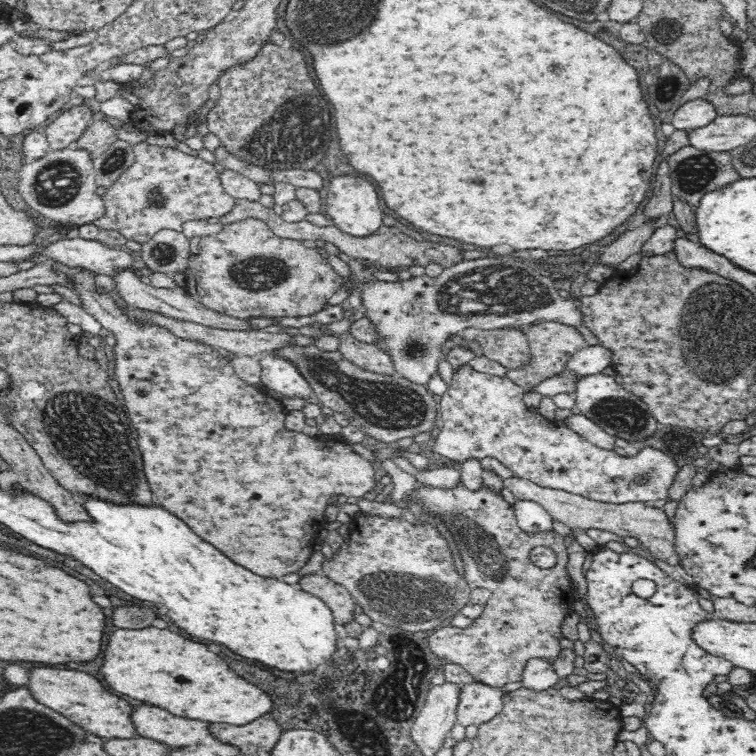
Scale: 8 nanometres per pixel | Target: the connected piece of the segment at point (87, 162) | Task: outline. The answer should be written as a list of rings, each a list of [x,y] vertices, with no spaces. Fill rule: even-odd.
[[[67,147],[50,150],[42,158],[23,160],[20,166],[20,182],[16,191],[24,199],[24,204],[37,210],[42,218],[55,221],[59,226],[82,227],[94,224],[105,213],[105,202],[96,193],[96,175],[90,151]]]

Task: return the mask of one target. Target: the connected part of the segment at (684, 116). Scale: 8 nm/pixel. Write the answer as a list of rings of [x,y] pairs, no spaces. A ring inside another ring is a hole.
[[[690,100],[674,112],[671,124],[678,130],[691,131],[711,124],[718,116],[714,105],[708,100]]]

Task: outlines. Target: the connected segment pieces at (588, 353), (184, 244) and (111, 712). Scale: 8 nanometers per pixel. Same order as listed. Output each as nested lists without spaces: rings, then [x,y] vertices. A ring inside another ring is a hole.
[[[600,344],[588,345],[586,348],[577,350],[565,368],[582,377],[600,373],[604,368],[612,366],[613,354],[611,350]]]
[[[160,230],[141,244],[141,258],[147,268],[159,273],[185,272],[190,258],[189,238],[182,231]]]
[[[34,668],[30,674],[30,692],[44,706],[64,714],[80,728],[94,732],[100,738],[134,738],[136,730],[130,720],[134,708],[120,696],[110,694],[94,676],[78,670]]]

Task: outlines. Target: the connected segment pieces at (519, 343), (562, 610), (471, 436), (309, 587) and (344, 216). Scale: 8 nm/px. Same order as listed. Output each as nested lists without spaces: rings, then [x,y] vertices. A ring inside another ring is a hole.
[[[514,327],[491,331],[470,328],[461,330],[458,335],[467,342],[476,342],[485,358],[502,364],[507,370],[520,368],[530,361],[529,340]]]
[[[461,481],[451,488],[433,487],[417,482],[412,492],[406,496],[406,504],[418,505],[422,513],[438,518],[442,526],[449,530],[450,542],[454,542],[454,550],[462,557],[463,574],[466,583],[472,589],[482,588],[488,592],[487,603],[483,605],[480,618],[474,619],[468,628],[442,628],[429,636],[430,648],[445,663],[460,664],[474,676],[479,683],[499,689],[510,682],[522,680],[522,670],[526,660],[545,658],[550,662],[560,654],[560,626],[562,618],[568,615],[576,600],[572,594],[572,582],[567,572],[569,564],[568,551],[564,539],[556,531],[524,532],[517,523],[514,507],[508,503],[501,493],[490,490],[482,484],[480,488],[470,490]],[[536,546],[552,548],[556,553],[558,564],[548,570],[542,570],[530,560],[530,551]]]
[[[468,365],[462,366],[453,374],[451,386],[441,396],[438,406],[440,425],[433,437],[435,443],[430,450],[457,462],[468,458],[482,459],[492,456],[510,468],[516,477],[531,480],[544,488],[564,490],[598,502],[651,504],[656,500],[668,500],[670,487],[680,467],[667,453],[654,447],[644,446],[634,456],[623,456],[612,449],[596,446],[582,435],[570,430],[563,421],[548,420],[538,410],[527,408],[522,401],[524,393],[525,391],[507,376],[497,377],[480,373]]]
[[[317,572],[316,574],[300,576],[297,586],[302,591],[321,598],[332,611],[333,619],[338,624],[344,625],[353,620],[352,612],[356,608],[356,603],[354,597],[341,584]]]
[[[342,174],[329,180],[328,194],[326,194],[326,214],[331,218],[331,224],[346,234],[354,236],[368,236],[383,226],[385,216],[380,208],[380,198],[376,186],[364,178]]]

